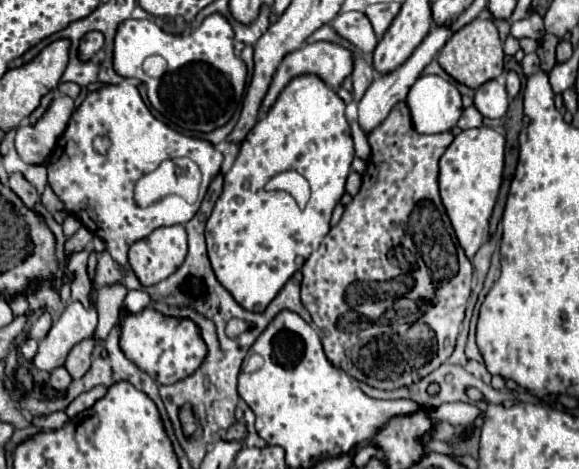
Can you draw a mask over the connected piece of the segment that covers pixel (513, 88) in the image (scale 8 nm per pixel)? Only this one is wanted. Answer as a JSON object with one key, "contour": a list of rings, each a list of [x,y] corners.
{"contour":[[[512,70],[506,72],[506,90],[508,90],[510,98],[516,98],[518,92],[520,92],[520,76]]]}

